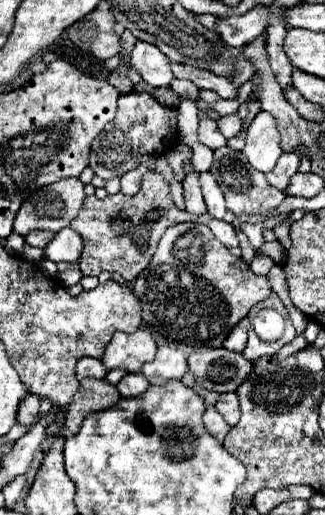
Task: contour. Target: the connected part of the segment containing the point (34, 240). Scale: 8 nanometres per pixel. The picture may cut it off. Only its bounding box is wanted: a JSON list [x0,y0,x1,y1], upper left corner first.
[25,230,55,248]

